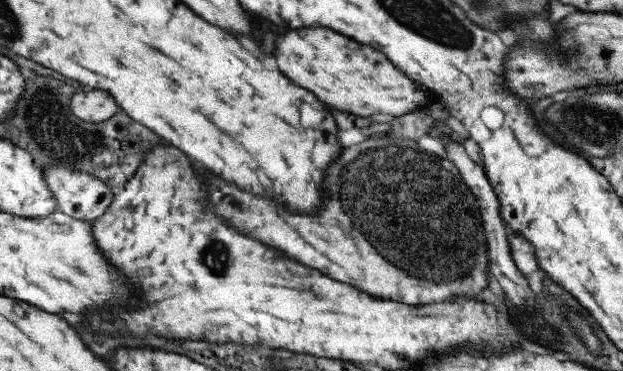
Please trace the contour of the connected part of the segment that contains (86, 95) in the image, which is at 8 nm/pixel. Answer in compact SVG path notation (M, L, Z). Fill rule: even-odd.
M76 88L69 100L72 114L84 122L104 122L116 112L114 98L105 90Z

